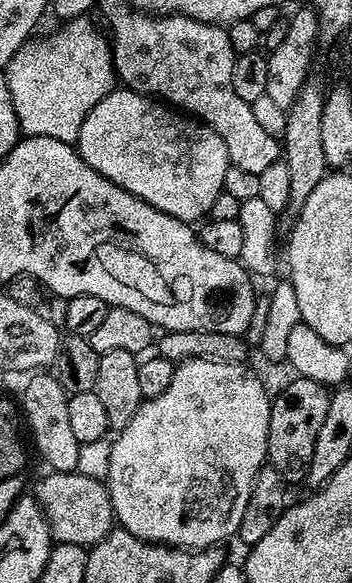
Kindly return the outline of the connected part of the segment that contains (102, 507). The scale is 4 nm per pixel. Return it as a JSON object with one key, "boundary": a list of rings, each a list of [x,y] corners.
{"boundary":[[[84,470],[76,472],[54,472],[46,471],[46,476],[37,484],[35,499],[45,520],[49,523],[49,535],[58,544],[73,543],[84,546],[98,544],[108,532],[112,532],[115,527],[115,517],[113,514],[113,503],[109,497],[109,489],[104,479],[96,480],[93,476],[88,476]]]}

